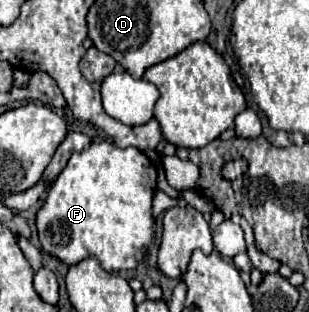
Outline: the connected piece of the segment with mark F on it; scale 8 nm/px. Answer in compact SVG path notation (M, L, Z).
M92 142L84 152L72 154L36 212L36 228L42 252L68 266L94 256L106 272L136 268L144 260L148 244L154 236L152 198L156 192L156 176L156 168L150 158L132 146L118 148L110 142Z

